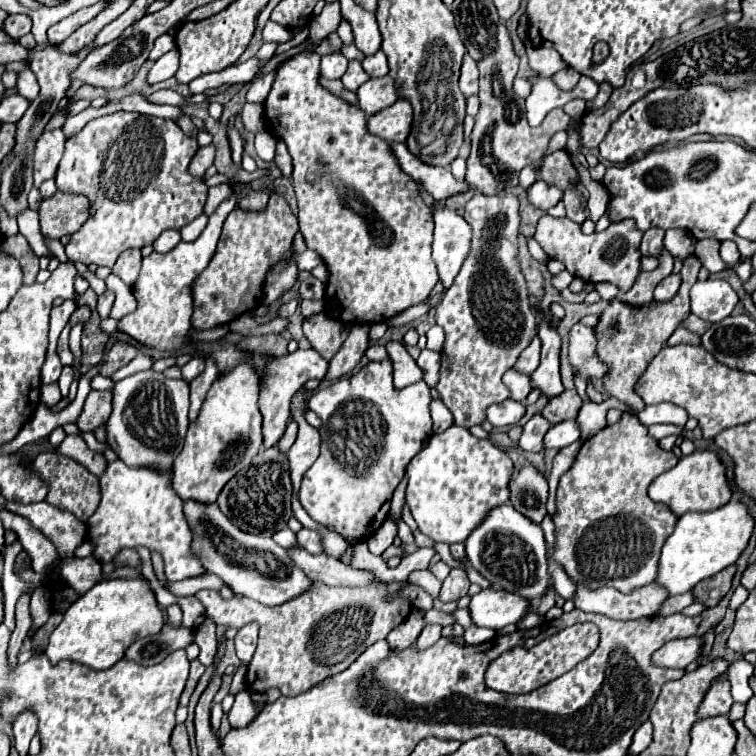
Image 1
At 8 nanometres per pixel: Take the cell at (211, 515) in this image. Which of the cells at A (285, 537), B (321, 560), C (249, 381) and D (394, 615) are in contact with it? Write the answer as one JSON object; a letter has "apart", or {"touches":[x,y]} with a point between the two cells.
{"A":{"touches":[277,543]},"B":{"touches":[297,566]},"C":{"touches":[199,501]},"D":{"touches":[274,605]}}

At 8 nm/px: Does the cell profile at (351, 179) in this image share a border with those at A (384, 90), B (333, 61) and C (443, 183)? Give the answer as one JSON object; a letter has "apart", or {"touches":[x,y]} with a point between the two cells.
{"A":{"touches":[362,109]},"B":{"touches":[319,66]},"C":{"touches":[401,168]}}

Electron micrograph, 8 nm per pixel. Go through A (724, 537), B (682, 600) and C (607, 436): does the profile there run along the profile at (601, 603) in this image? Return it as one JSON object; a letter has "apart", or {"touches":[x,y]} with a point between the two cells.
{"A":{"touches":[664,587]},"B":{"touches":[663,604]},"C":{"touches":[613,587]}}

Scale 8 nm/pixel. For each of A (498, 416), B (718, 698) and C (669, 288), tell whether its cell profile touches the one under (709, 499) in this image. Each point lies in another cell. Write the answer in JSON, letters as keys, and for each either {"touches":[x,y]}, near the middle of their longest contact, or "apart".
{"A":"apart","B":"apart","C":"apart"}

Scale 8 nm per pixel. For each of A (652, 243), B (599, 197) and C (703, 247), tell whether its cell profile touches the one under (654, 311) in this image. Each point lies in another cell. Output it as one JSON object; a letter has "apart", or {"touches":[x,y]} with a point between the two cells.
{"A":"apart","B":"apart","C":{"touches":[699,259]}}

